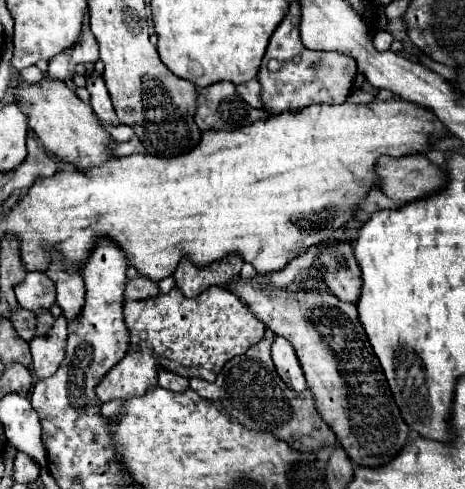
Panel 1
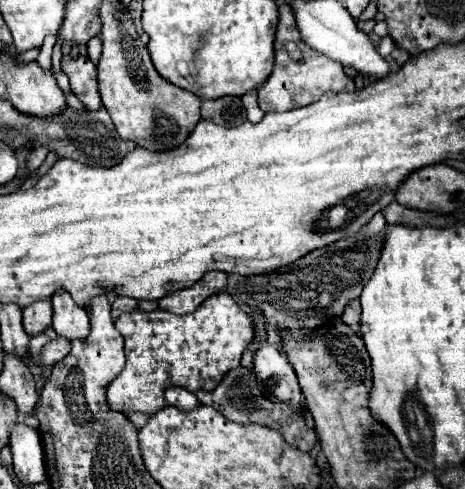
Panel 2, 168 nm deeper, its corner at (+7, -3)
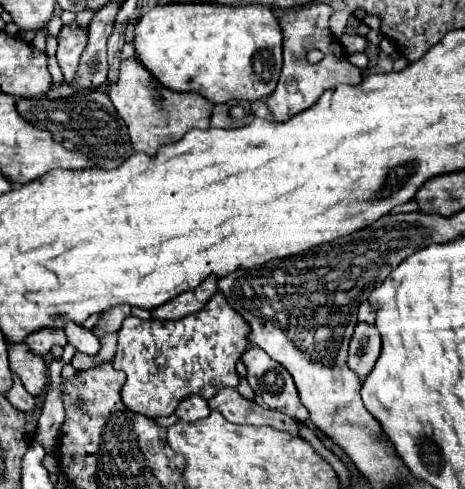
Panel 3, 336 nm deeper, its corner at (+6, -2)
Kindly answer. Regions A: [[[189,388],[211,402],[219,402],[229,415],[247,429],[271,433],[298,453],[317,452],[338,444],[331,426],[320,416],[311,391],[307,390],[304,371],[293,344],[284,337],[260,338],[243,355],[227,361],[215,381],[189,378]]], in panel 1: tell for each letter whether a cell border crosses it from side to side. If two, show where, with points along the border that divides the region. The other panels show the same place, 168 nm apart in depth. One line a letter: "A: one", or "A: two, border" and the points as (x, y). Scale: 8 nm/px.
A: two, border (274, 339), (270, 349), (270, 357), (275, 371), (296, 391), (306, 390)

